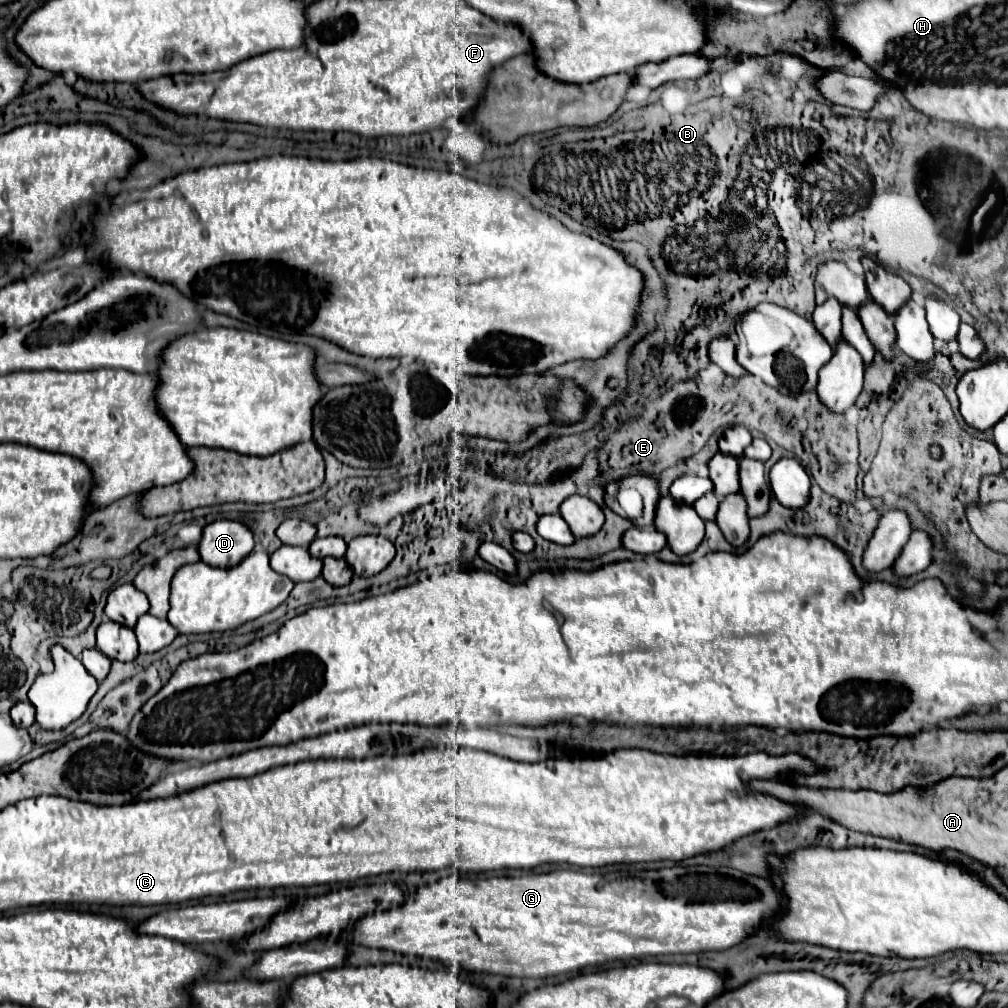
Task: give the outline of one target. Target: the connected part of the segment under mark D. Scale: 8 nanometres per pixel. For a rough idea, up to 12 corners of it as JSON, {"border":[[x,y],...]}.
{"border":[[242,522],[204,526],[200,560],[232,568],[254,548]]}

